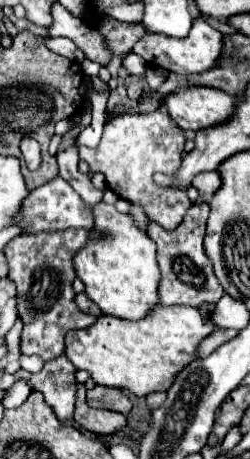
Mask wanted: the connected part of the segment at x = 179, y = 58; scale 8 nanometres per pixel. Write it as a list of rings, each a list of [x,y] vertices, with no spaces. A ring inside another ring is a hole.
[[[197,17],[187,37],[177,39],[177,37],[167,37],[163,33],[145,33],[141,41],[135,43],[133,53],[141,55],[149,65],[165,67],[167,71],[173,71],[173,73],[203,73],[215,65],[223,45],[221,37],[223,35],[215,27],[211,27],[205,17]]]

